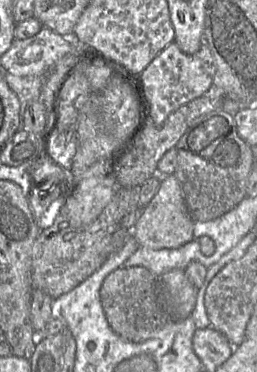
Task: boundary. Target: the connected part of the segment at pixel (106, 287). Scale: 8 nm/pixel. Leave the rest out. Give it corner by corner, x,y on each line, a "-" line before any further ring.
121,266
104,279
100,289
103,310
110,327
122,339
141,343
155,338
165,324
174,322
161,306
159,277
142,266

